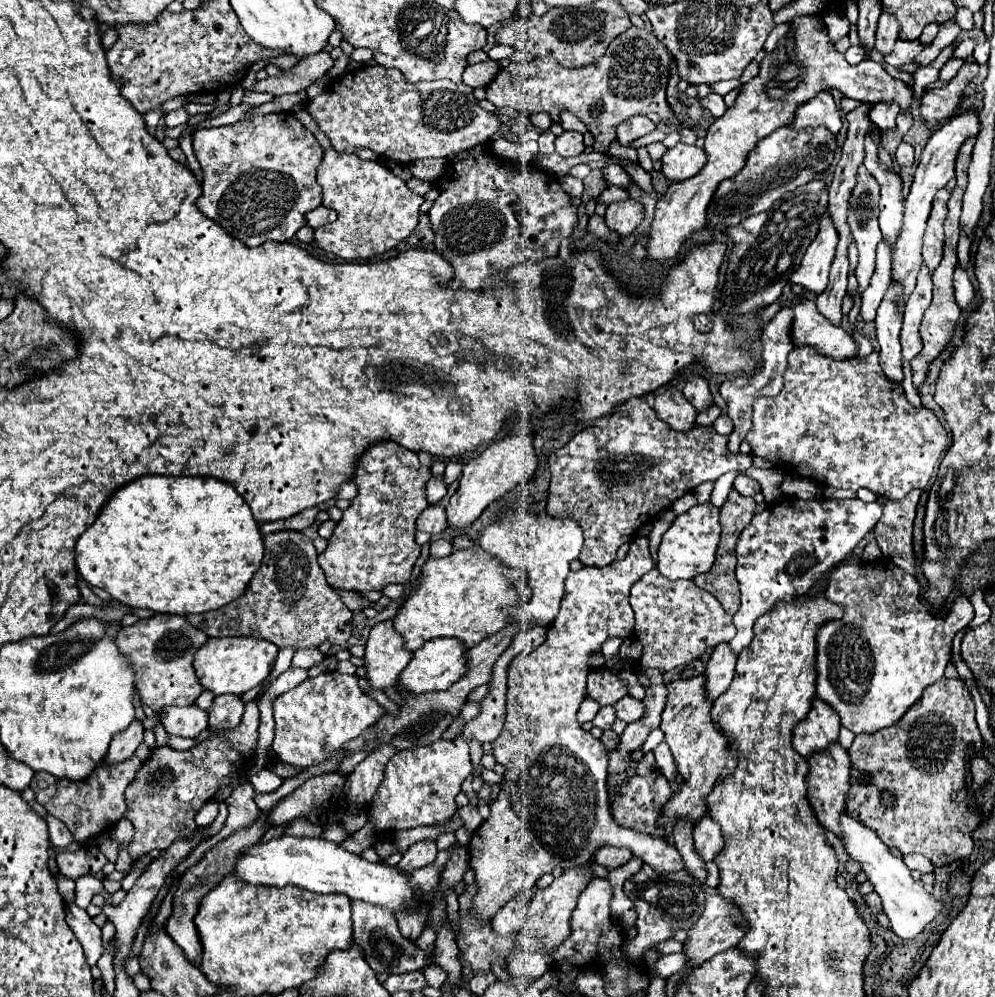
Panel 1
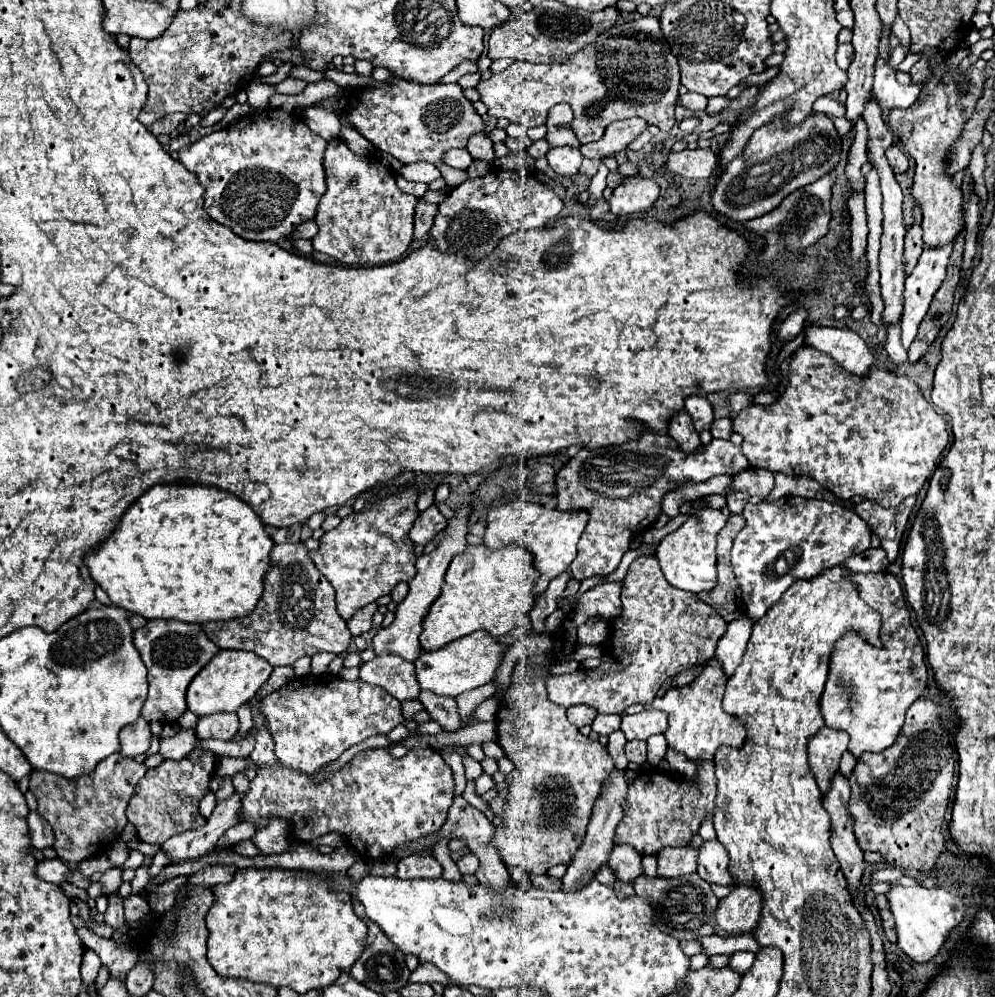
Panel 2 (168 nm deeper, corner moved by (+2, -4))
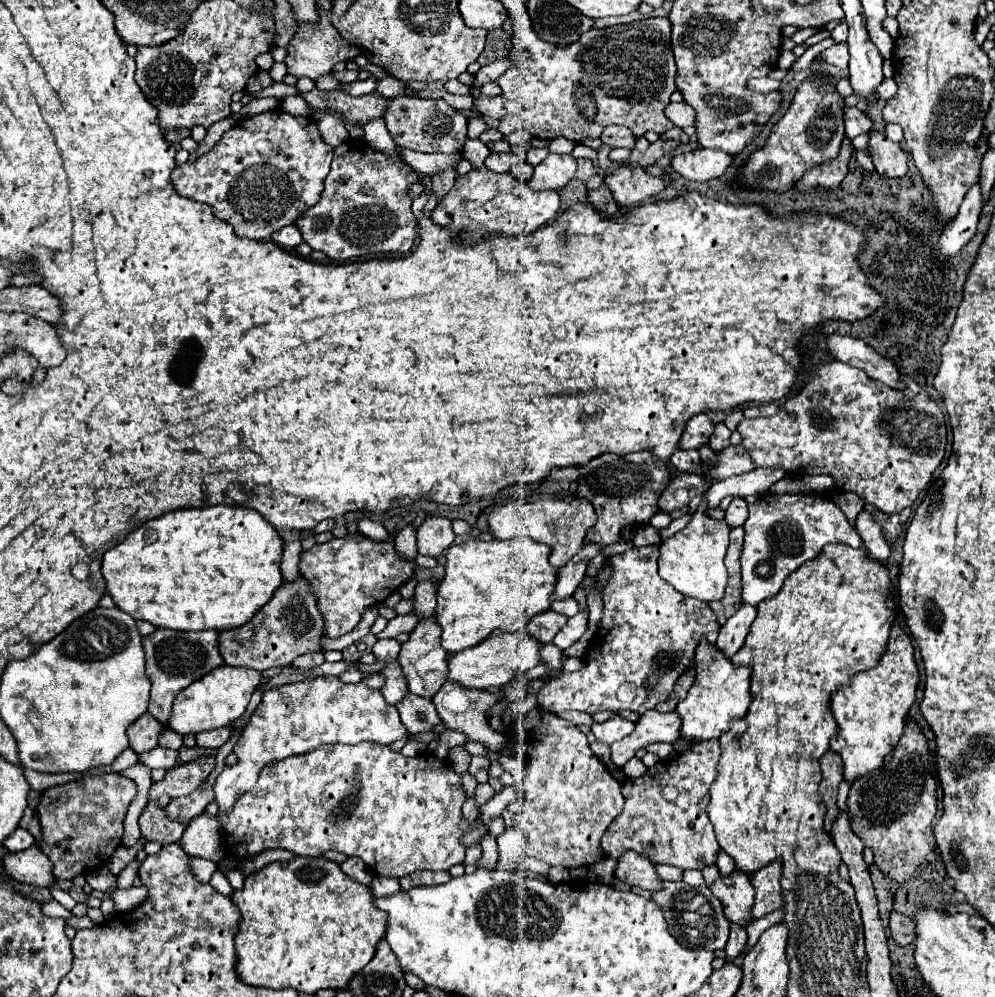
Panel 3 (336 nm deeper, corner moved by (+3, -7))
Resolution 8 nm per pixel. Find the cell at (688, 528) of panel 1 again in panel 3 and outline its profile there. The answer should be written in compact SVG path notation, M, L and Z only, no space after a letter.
M700 508L684 530L676 532L672 538L660 544L658 574L684 596L690 596L702 602L720 600L724 596L724 588L728 580L724 562L722 562L728 548L728 532L730 532L730 526L724 520L710 518L706 510Z

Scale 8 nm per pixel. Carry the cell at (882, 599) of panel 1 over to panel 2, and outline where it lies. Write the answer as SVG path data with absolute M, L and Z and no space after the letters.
M879 571L855 573L853 581L859 585L859 597L883 617L883 647L875 649L855 633L845 633L841 641L837 641L821 699L821 713L829 729L849 735L847 749L859 759L863 753L881 753L895 743L905 721L905 711L927 687L927 665L923 647L909 619L909 607L899 579L887 571Z

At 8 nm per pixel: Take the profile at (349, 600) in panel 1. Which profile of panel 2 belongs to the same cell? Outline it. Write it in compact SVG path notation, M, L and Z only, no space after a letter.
M369 603L369 605L365 605L363 609L359 609L353 615L353 619L347 623L347 627L349 627L349 631L351 631L353 637L357 637L357 635L361 635L361 633L365 633L365 631L371 629L371 625L373 625L371 621L373 621L375 611L377 611L377 603Z

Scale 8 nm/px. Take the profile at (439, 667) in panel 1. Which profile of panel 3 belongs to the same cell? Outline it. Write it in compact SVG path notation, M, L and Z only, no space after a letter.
M526 630L522 632L492 632L488 640L482 640L476 646L460 650L452 654L448 660L448 674L446 682L458 682L464 688L478 688L486 690L488 686L504 686L516 674L528 672L536 664L540 664L540 642L532 638Z

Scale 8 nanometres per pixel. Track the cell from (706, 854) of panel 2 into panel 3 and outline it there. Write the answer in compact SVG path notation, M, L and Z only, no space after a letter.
M734 870L728 876L718 876L708 888L724 904L726 918L746 928L754 904L754 886L750 884L748 874Z

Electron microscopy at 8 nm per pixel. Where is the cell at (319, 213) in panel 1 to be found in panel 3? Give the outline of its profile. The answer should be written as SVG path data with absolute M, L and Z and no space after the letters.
M288 226L288 228L280 228L280 232L272 234L272 240L280 246L280 248L296 248L298 244L304 242L300 230L296 226Z

